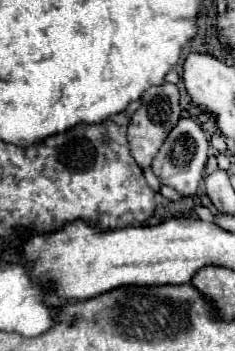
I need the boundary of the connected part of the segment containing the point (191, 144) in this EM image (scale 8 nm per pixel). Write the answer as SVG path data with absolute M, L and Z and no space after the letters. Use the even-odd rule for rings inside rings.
M187 117L187 119L181 119L177 123L177 127L165 139L163 147L159 149L157 157L153 159L153 173L159 177L159 181L163 185L173 187L177 193L195 195L199 189L199 183L203 179L203 167L205 167L207 155L209 155L209 141L207 141L205 133L191 117Z

